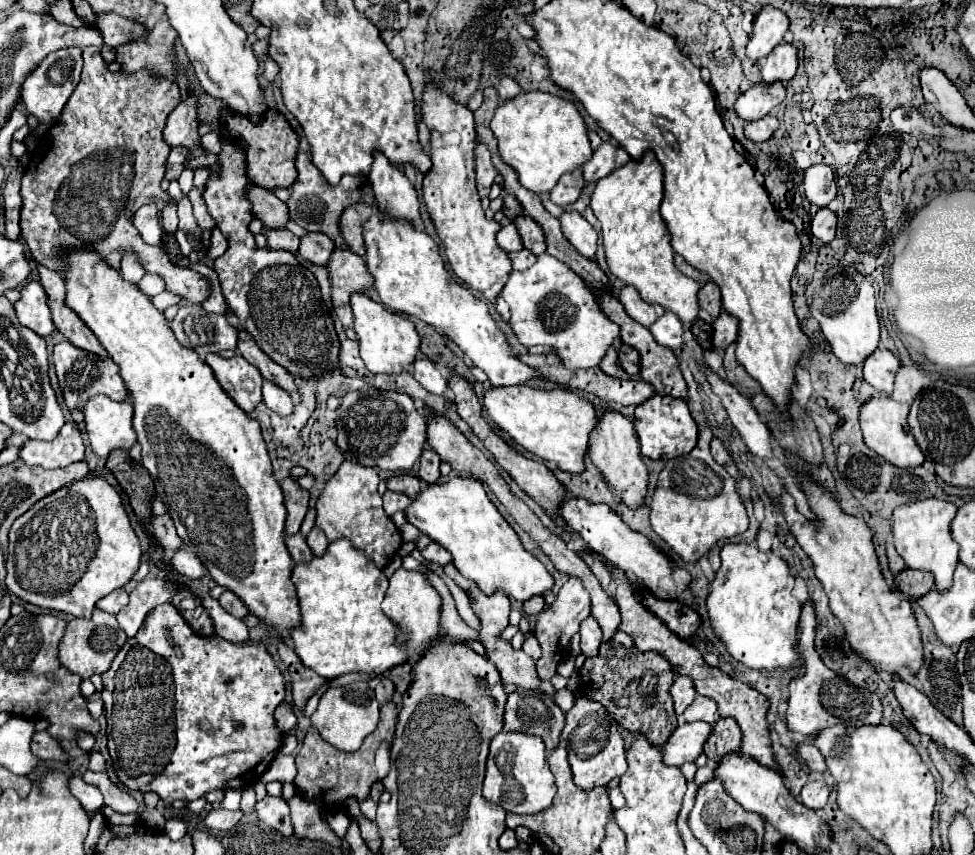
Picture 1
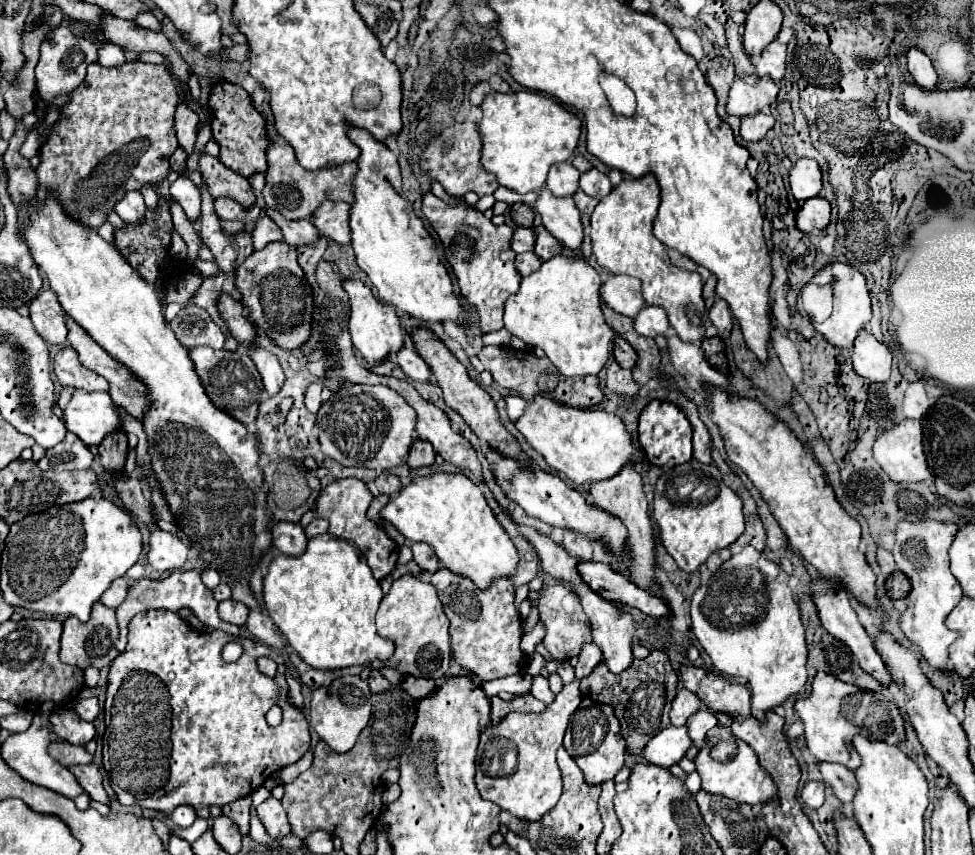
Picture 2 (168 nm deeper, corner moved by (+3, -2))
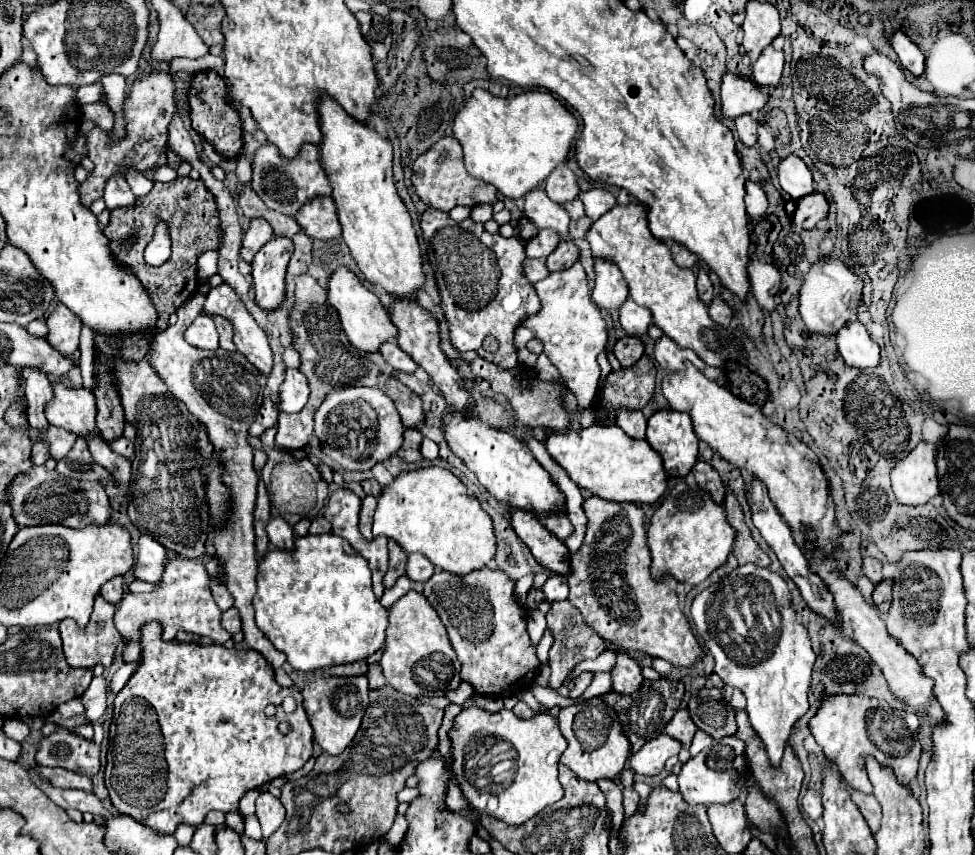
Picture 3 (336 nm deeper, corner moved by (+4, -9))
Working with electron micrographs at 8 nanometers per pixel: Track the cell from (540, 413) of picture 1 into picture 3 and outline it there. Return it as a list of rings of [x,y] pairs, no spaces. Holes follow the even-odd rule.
[[[590,426],[578,432],[546,436],[546,450],[568,472],[568,476],[592,494],[610,502],[654,504],[668,488],[668,476],[662,458],[646,440],[624,434],[620,426]]]

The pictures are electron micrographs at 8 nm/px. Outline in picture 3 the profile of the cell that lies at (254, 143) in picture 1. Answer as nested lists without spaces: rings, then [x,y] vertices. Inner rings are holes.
[[[198,72],[190,80],[190,90],[188,90],[188,104],[190,104],[190,120],[192,128],[202,134],[210,144],[214,144],[216,152],[222,154],[224,158],[236,158],[242,150],[242,122],[238,118],[238,112],[226,104],[226,82],[224,78],[214,72]]]

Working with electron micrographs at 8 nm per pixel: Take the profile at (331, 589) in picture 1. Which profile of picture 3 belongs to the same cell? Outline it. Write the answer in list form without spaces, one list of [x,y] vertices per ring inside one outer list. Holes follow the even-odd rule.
[[[334,534],[296,536],[292,550],[268,550],[258,562],[256,594],[252,600],[256,610],[256,626],[264,636],[288,656],[296,670],[318,670],[324,666],[350,664],[372,656],[384,648],[388,610],[376,600],[372,592],[372,578],[366,560],[350,548],[346,540]]]

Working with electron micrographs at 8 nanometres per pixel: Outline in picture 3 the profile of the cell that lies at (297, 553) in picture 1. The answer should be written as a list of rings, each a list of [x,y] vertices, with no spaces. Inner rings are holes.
[[[282,516],[270,518],[270,522],[266,524],[266,532],[268,532],[268,538],[270,538],[270,546],[284,548],[284,550],[292,550],[294,548],[292,526]]]

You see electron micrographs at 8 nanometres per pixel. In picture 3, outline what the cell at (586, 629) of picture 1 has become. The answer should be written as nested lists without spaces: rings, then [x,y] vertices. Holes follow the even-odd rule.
[[[584,672],[584,674],[578,674],[576,678],[574,678],[574,688],[570,690],[570,698],[580,698],[582,694],[584,694],[584,690],[590,686],[590,682],[592,682],[592,678],[594,678],[594,674],[592,672]]]

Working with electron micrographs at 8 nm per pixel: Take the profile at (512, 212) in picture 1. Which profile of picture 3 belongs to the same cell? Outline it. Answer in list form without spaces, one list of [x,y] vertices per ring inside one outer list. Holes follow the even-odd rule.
[[[522,218],[520,222],[518,222],[518,236],[522,238],[522,240],[530,240],[530,238],[534,238],[538,234],[538,230],[536,230],[536,226],[528,220],[528,218]]]

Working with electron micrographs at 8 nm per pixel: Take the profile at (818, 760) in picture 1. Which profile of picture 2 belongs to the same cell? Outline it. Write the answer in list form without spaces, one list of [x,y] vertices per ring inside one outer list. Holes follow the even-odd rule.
[[[819,761],[817,767],[819,767],[821,775],[823,775],[823,781],[833,787],[833,793],[835,793],[845,805],[851,805],[853,795],[855,795],[855,789],[857,789],[855,775],[853,775],[847,767],[835,765],[835,763],[827,763],[827,761]]]

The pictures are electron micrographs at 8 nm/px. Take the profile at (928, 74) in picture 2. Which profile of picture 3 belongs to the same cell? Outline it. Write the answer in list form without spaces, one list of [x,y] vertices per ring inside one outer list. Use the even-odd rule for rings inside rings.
[[[896,30],[892,34],[890,46],[894,48],[894,52],[900,58],[900,64],[908,72],[912,72],[914,76],[920,76],[924,72],[924,54],[922,54],[922,50],[902,30]]]

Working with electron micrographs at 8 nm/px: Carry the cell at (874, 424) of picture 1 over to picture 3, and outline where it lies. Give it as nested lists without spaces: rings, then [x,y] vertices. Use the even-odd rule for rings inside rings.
[[[922,442],[892,468],[892,490],[900,504],[920,506],[940,494],[934,452],[932,444]]]

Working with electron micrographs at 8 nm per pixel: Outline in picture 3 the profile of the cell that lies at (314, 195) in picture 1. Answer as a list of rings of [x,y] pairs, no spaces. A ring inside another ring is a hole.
[[[272,144],[260,146],[252,156],[252,188],[254,192],[276,212],[282,212],[286,216],[294,216],[298,208],[314,198],[314,196],[330,196],[332,188],[328,182],[328,176],[322,170],[322,164],[318,160],[318,148],[314,144],[304,144],[300,148],[300,154],[294,158],[286,158],[274,148]]]

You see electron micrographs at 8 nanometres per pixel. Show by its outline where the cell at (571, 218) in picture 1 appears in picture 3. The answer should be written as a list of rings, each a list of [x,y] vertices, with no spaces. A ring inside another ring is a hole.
[[[476,88],[470,100],[456,112],[454,138],[464,148],[464,166],[470,176],[494,184],[506,198],[526,198],[524,216],[536,228],[552,228],[562,240],[568,236],[570,216],[560,204],[554,204],[544,190],[536,188],[548,174],[566,160],[570,142],[578,130],[576,118],[550,92],[522,92],[514,98],[500,98],[488,90]]]

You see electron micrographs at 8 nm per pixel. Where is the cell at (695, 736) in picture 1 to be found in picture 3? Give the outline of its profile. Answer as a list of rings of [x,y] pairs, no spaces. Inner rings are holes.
[[[660,734],[652,740],[648,740],[636,754],[630,756],[628,766],[636,774],[644,776],[656,776],[664,770],[664,764],[670,756],[676,756],[680,752],[680,742],[670,738],[668,734]]]

